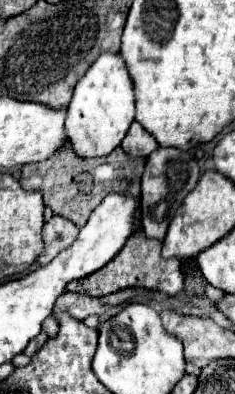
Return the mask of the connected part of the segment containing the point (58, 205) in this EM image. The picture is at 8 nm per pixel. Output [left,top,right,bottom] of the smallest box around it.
[20,142,146,226]

